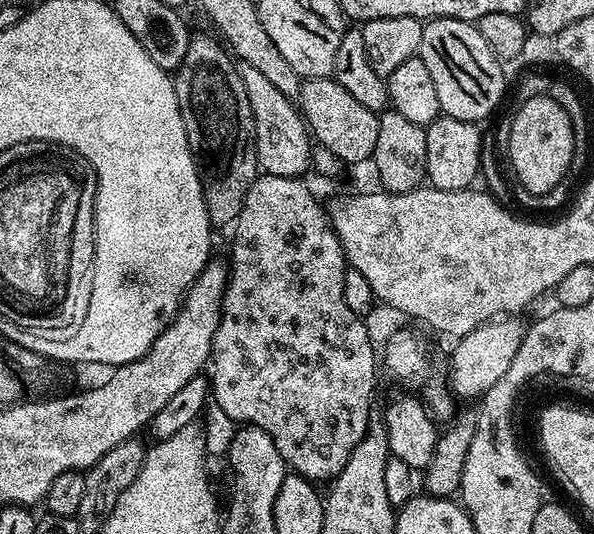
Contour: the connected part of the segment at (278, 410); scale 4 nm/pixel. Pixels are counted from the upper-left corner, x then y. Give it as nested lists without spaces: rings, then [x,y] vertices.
[[[260,174],[253,181],[245,197],[245,205],[241,205],[241,213],[233,224],[235,244],[231,247],[231,259],[229,258],[229,278],[227,292],[223,298],[223,316],[213,337],[209,378],[213,403],[216,403],[235,425],[254,425],[263,429],[273,439],[273,445],[277,445],[277,453],[281,453],[284,463],[294,474],[312,481],[331,481],[345,469],[353,449],[356,449],[359,442],[367,436],[367,429],[373,422],[371,398],[375,395],[377,347],[375,351],[374,345],[371,344],[371,335],[363,324],[366,322],[357,313],[353,313],[349,305],[345,305],[345,273],[349,270],[349,264],[337,233],[331,228],[331,218],[327,216],[324,204],[315,200],[314,193],[303,182],[304,180],[299,177]]]

